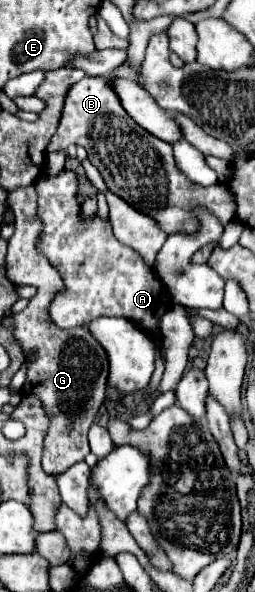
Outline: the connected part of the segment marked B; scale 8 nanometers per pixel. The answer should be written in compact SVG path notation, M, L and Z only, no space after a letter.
M86 76L68 88L58 132L52 136L48 152L66 150L70 144L84 146L88 150L90 162L100 170L104 182L108 184L108 190L140 212L154 216L154 220L158 220L168 234L176 230L196 230L196 220L192 216L194 206L212 210L222 224L232 220L236 216L236 200L228 184L218 182L208 188L192 186L178 172L172 146L148 134L126 114L126 110L120 108L120 100L110 88L110 78L112 76Z

